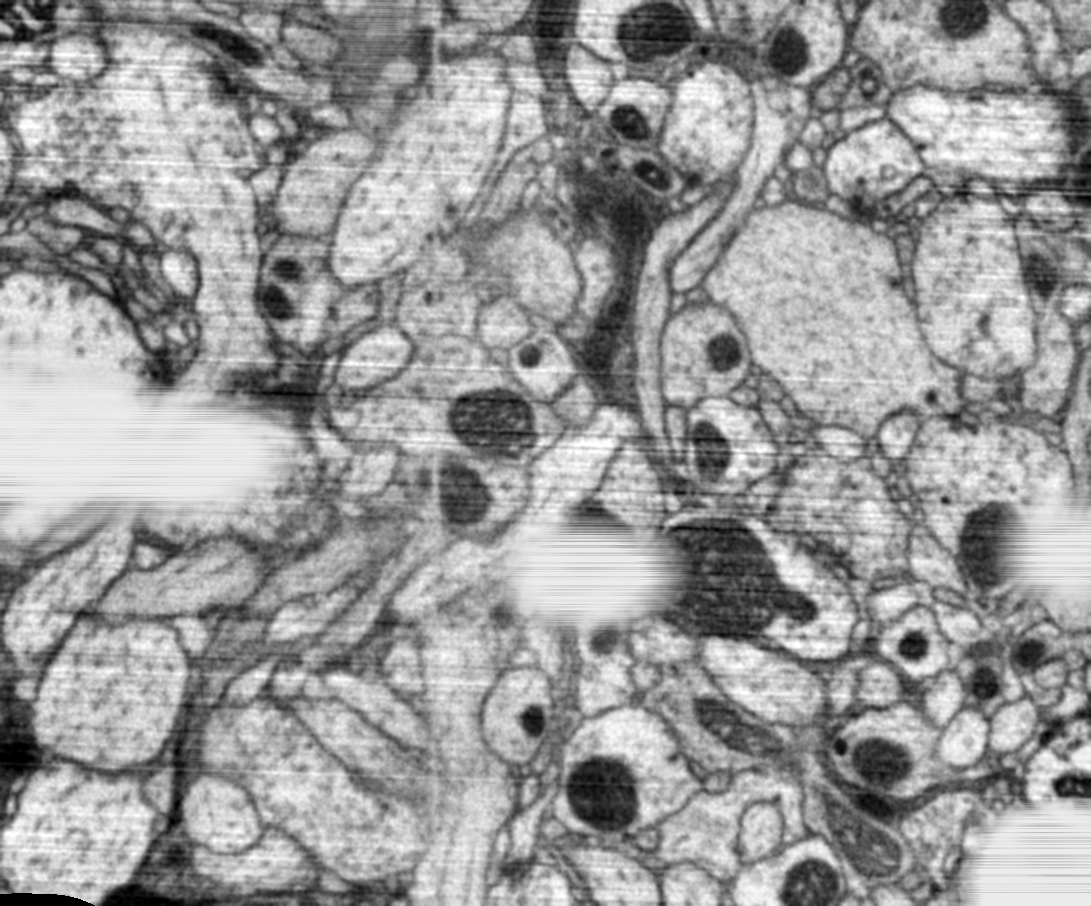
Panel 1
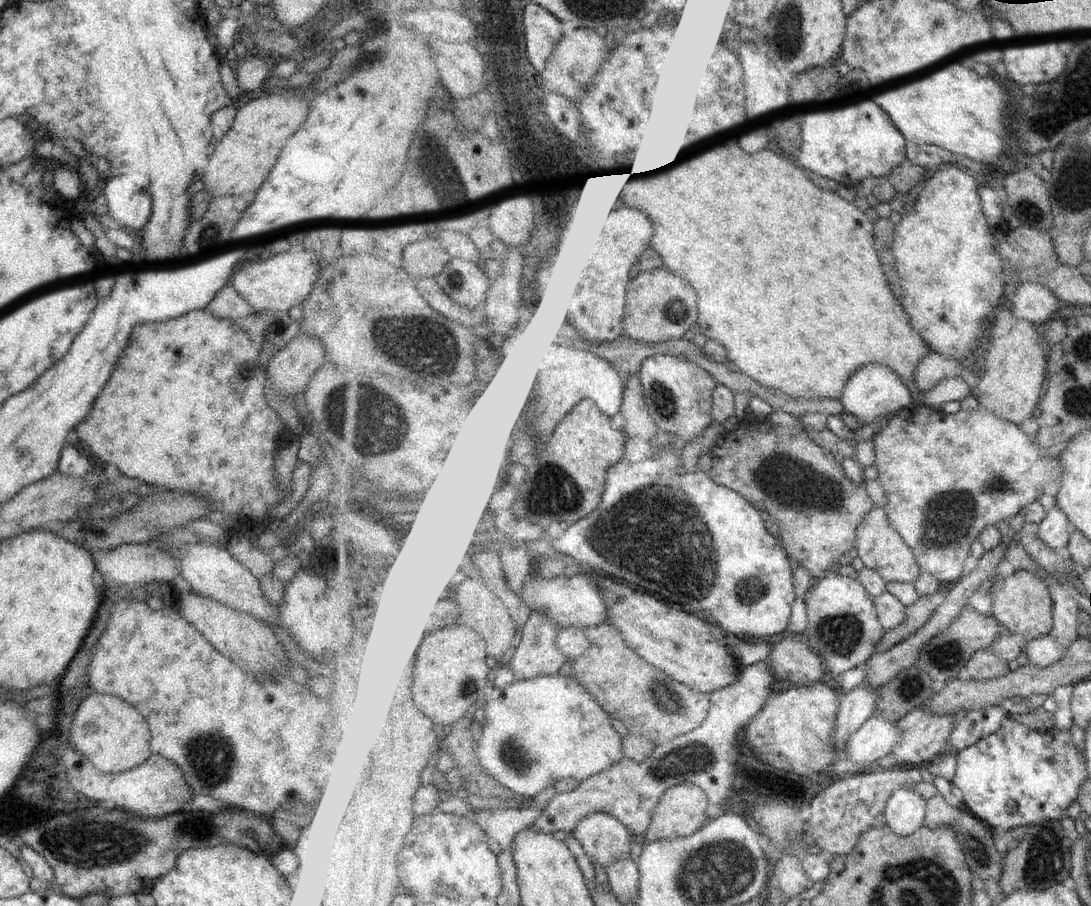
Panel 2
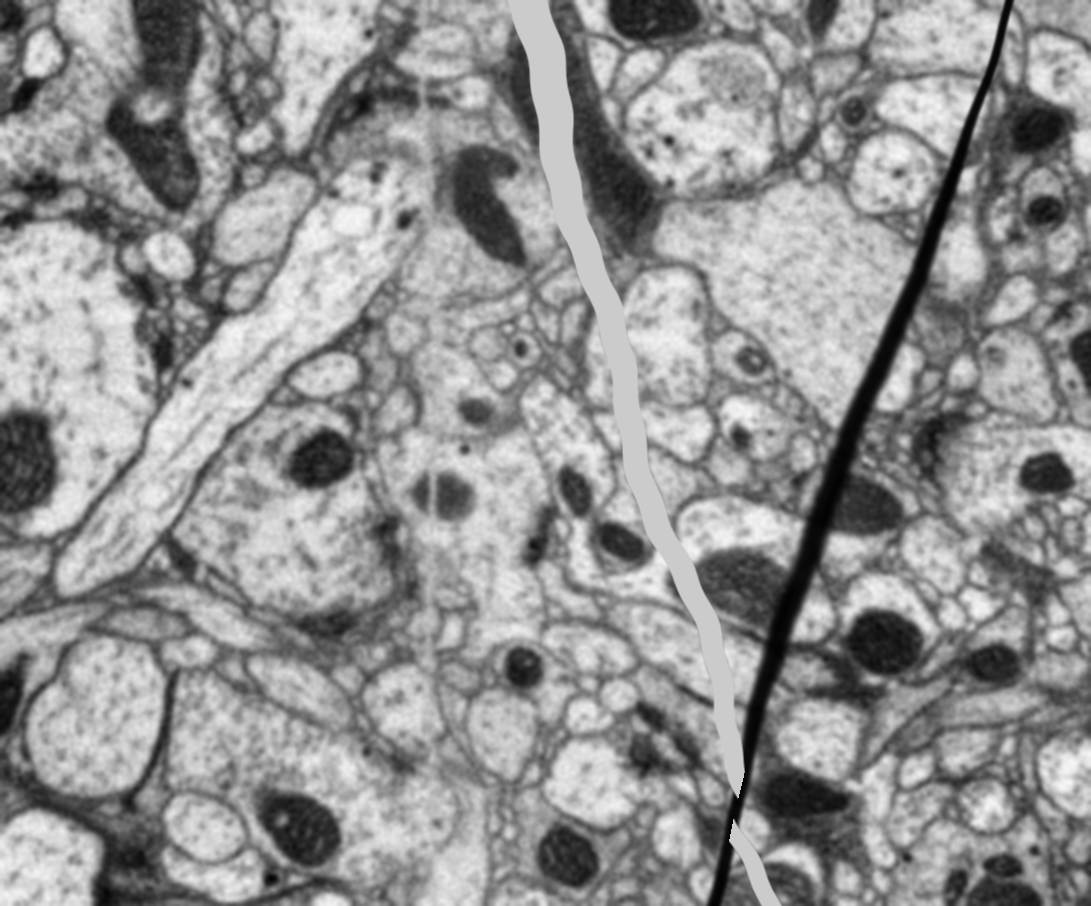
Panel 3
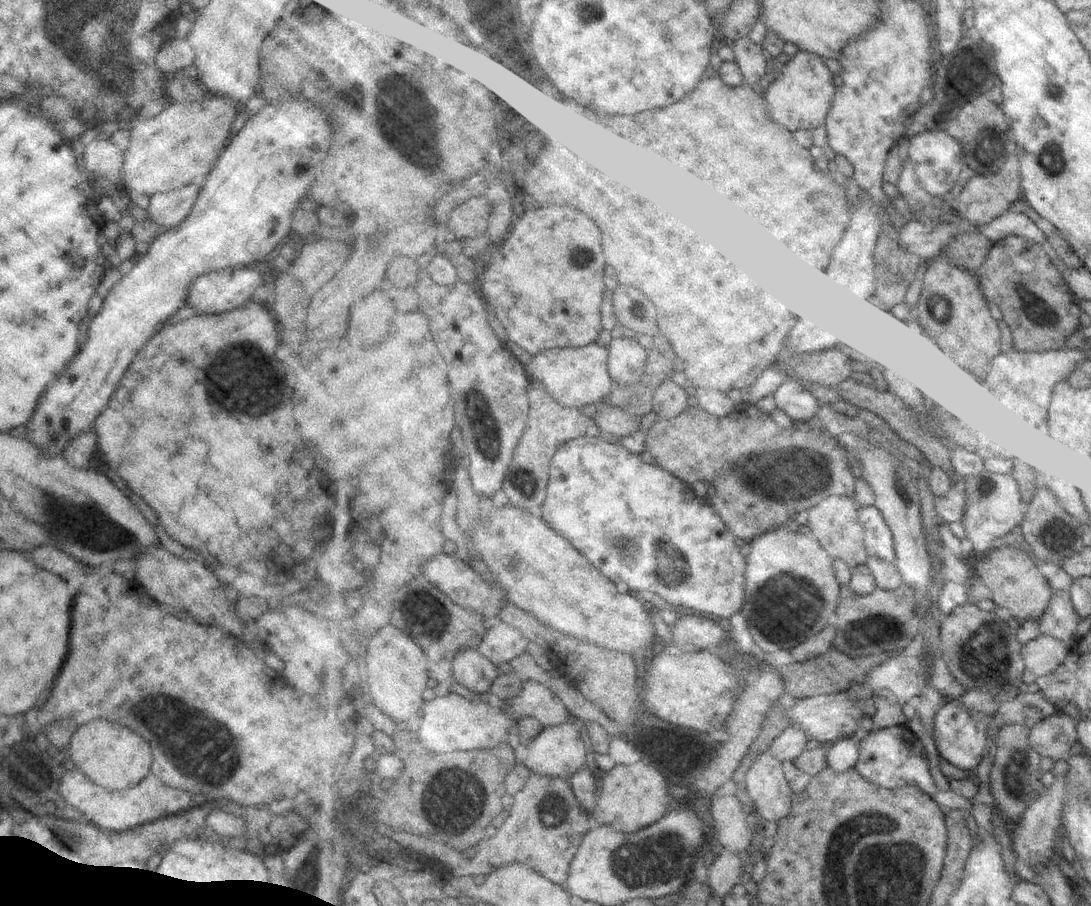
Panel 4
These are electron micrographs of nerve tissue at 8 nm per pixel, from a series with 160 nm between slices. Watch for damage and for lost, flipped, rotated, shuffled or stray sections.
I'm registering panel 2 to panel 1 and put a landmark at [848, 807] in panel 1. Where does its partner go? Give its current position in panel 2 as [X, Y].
[780, 788]

